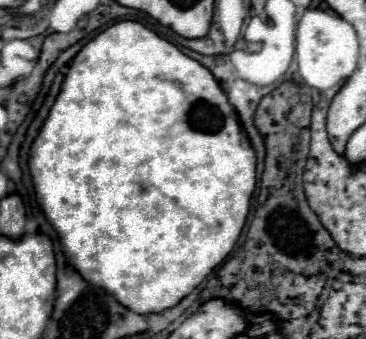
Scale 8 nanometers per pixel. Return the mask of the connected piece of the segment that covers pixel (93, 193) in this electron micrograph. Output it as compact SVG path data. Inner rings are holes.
M120 21L102 31L98 37L88 41L80 53L72 59L70 71L64 79L62 91L52 105L36 141L32 143L30 173L36 189L36 199L42 213L54 225L62 239L62 247L74 269L88 281L102 287L106 293L114 295L118 303L130 307L132 311L164 311L178 305L194 287L198 287L204 277L218 267L226 255L234 249L242 227L248 217L250 197L256 187L256 153L246 139L242 125L230 105L226 93L214 75L198 61L184 55L178 47L158 37L154 31L146 29L136 21Z

